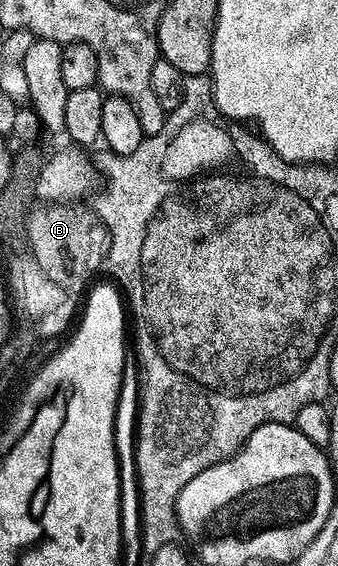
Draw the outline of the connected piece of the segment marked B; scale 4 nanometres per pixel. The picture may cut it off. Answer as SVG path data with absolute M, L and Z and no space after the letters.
M50 203L38 205L29 216L27 234L29 236L29 246L31 248L32 261L39 265L44 273L47 271L47 262L63 262L63 252L69 252L69 256L83 256L85 258L85 285L97 274L97 270L102 269L107 249L108 236L104 225L91 210L81 208L77 204Z

